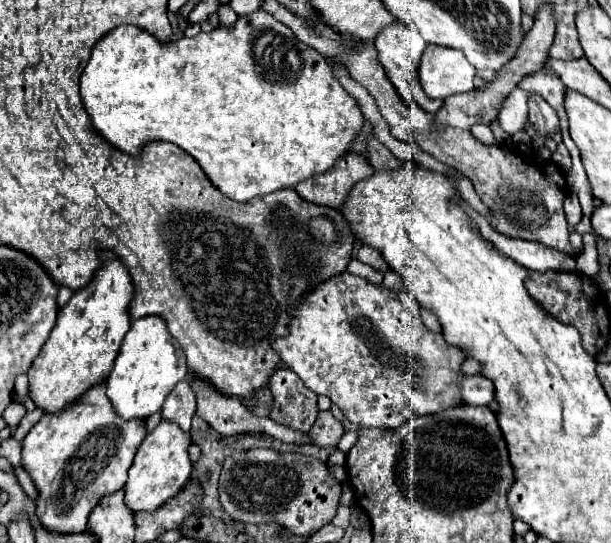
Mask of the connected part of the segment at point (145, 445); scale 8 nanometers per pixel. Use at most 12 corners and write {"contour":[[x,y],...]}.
{"contour":[[163,419],[137,449],[131,511],[155,511],[193,471],[191,433]]}

